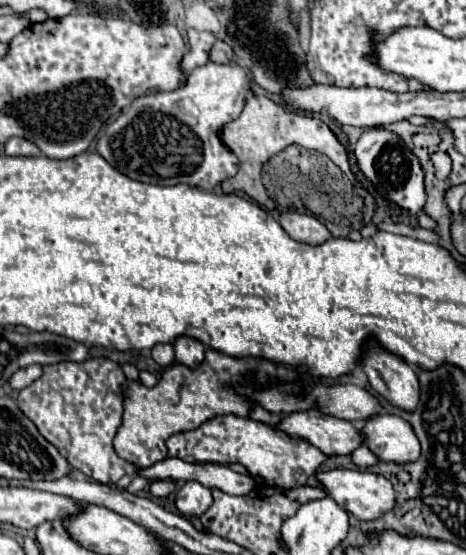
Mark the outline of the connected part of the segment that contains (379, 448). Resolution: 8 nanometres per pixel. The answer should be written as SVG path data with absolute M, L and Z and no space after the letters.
M377 414L365 420L361 434L369 450L381 462L407 464L417 460L421 454L421 446L413 434L413 428L399 416Z

